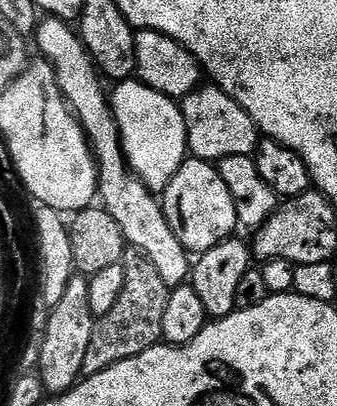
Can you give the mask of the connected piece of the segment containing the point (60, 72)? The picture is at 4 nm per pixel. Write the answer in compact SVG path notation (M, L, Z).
M45 18L37 25L35 41L40 55L49 63L57 79L59 90L65 96L66 102L73 109L81 129L93 149L93 157L97 159L97 190L100 203L119 222L119 230L123 230L126 245L132 246L146 256L155 266L159 278L170 288L181 287L191 276L191 253L175 238L175 230L165 217L165 209L154 193L149 191L141 179L133 173L125 159L125 148L121 145L120 128L113 117L110 97L105 90L102 77L97 71L97 65L89 57L80 35L73 32L68 23L63 20Z

